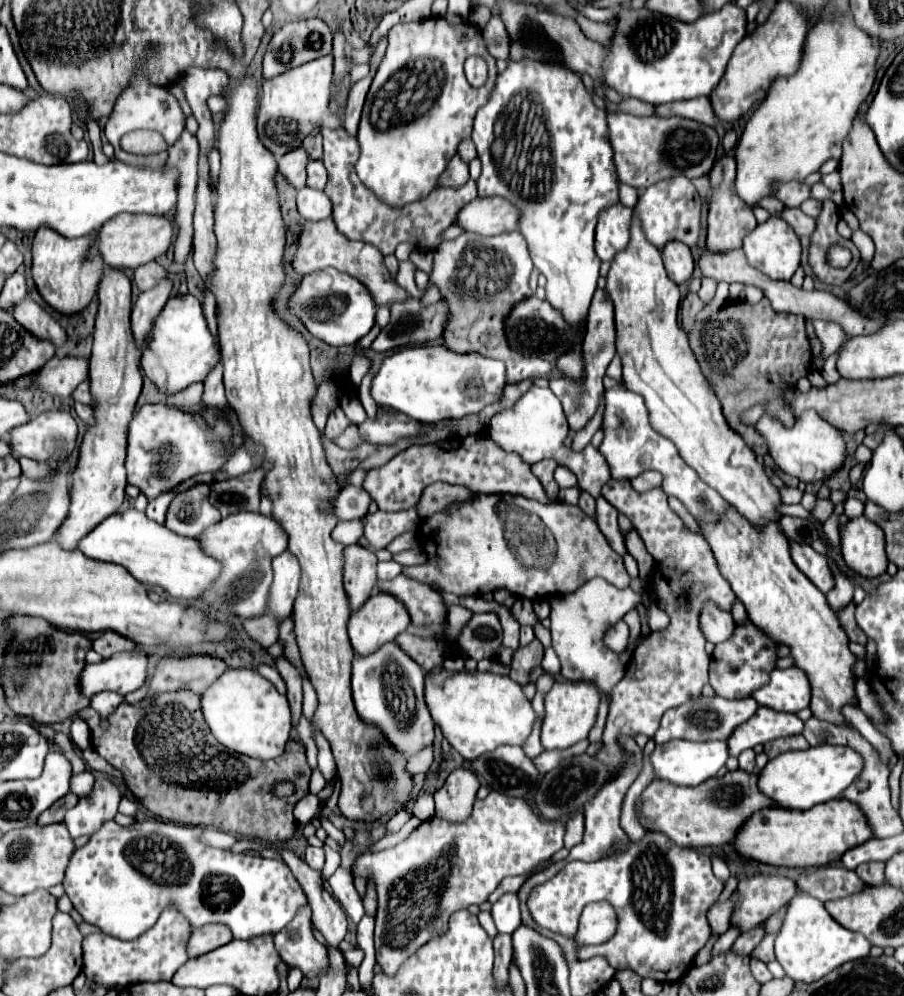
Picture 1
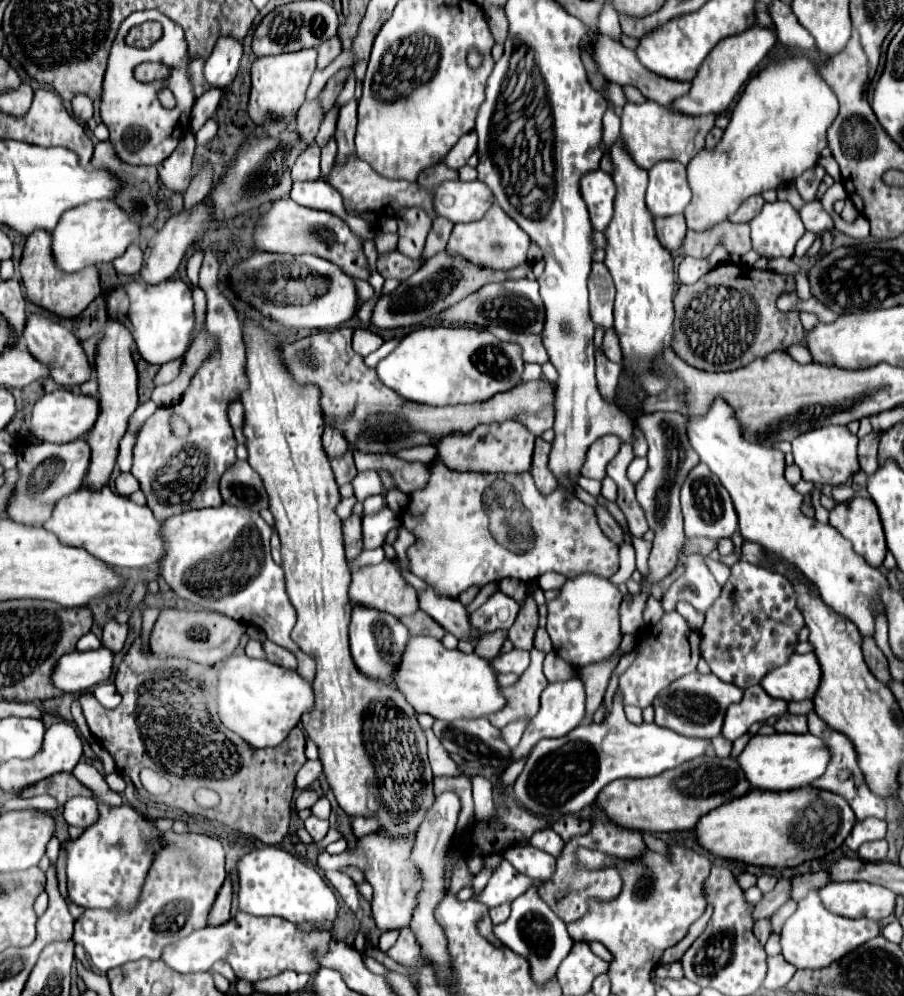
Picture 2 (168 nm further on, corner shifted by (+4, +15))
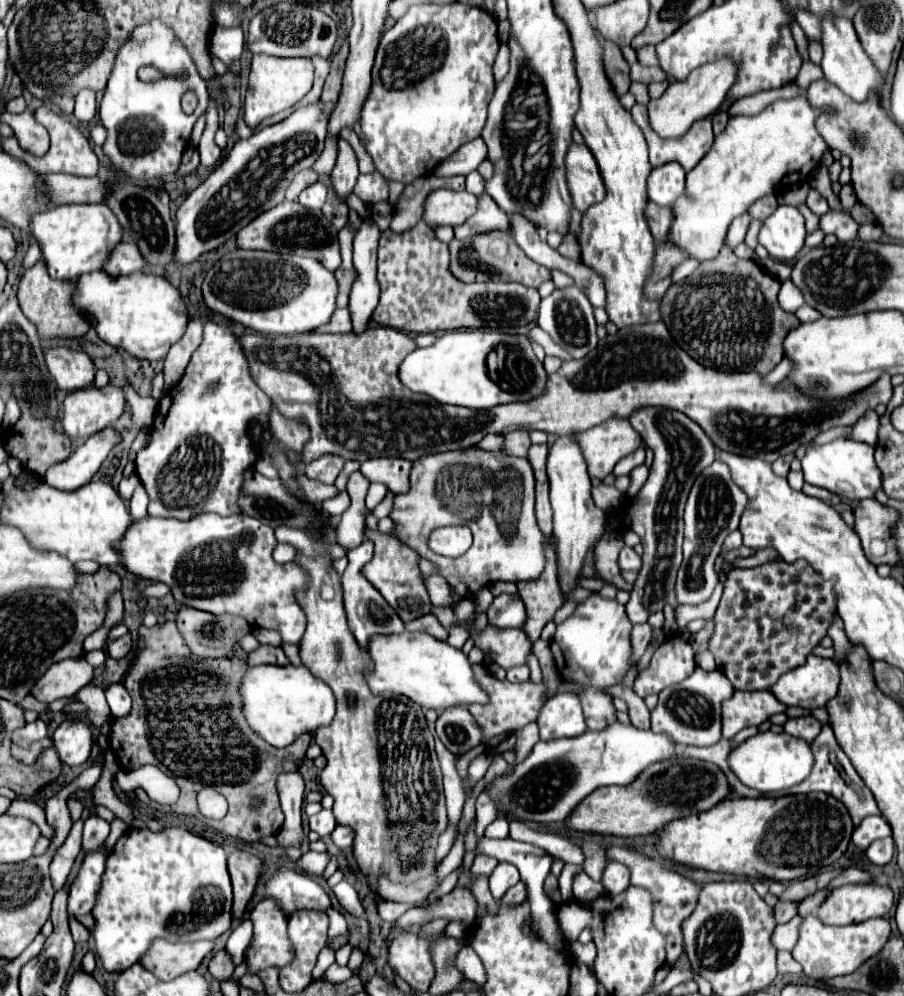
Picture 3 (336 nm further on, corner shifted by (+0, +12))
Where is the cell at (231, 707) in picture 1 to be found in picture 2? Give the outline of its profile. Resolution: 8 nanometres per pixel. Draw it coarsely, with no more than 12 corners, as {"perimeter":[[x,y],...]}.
{"perimeter":[[221,662],[217,714],[253,748],[279,746],[311,708],[297,672]]}

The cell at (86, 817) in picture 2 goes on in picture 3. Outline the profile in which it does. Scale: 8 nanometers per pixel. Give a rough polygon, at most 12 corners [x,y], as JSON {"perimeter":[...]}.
{"perimeter":[[91,815],[83,829],[83,851],[97,851],[109,835],[109,823]]}

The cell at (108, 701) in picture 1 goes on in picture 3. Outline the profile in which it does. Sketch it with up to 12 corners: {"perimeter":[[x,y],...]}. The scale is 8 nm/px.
{"perimeter":[[121,683],[109,685],[105,695],[111,715],[129,715],[131,697]]}

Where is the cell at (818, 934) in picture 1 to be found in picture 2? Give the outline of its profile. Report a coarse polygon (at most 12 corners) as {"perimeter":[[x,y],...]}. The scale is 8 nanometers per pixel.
{"perimeter":[[811,890],[783,924],[781,954],[817,970],[875,938],[879,924],[829,912]]}

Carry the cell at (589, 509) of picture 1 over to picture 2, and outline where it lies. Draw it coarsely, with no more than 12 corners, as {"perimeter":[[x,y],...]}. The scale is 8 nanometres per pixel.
{"perimeter":[[603,504],[595,506],[601,530],[619,544],[623,530]]}

